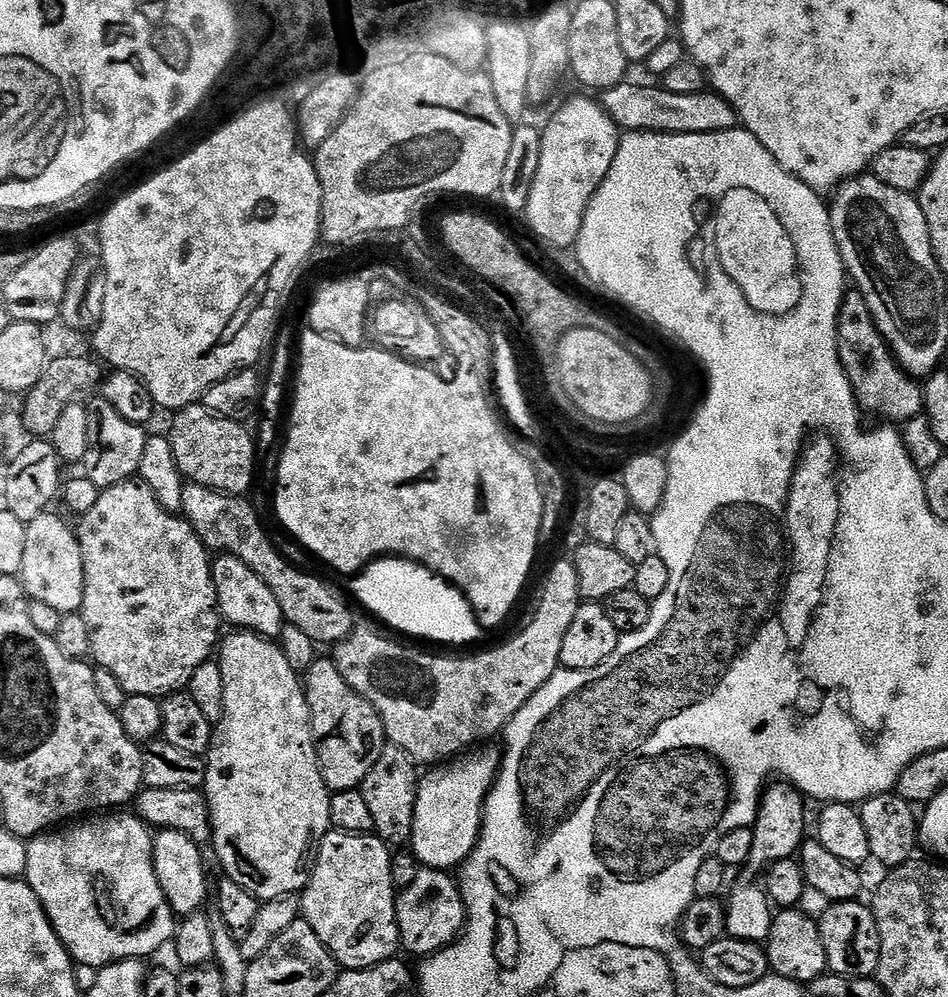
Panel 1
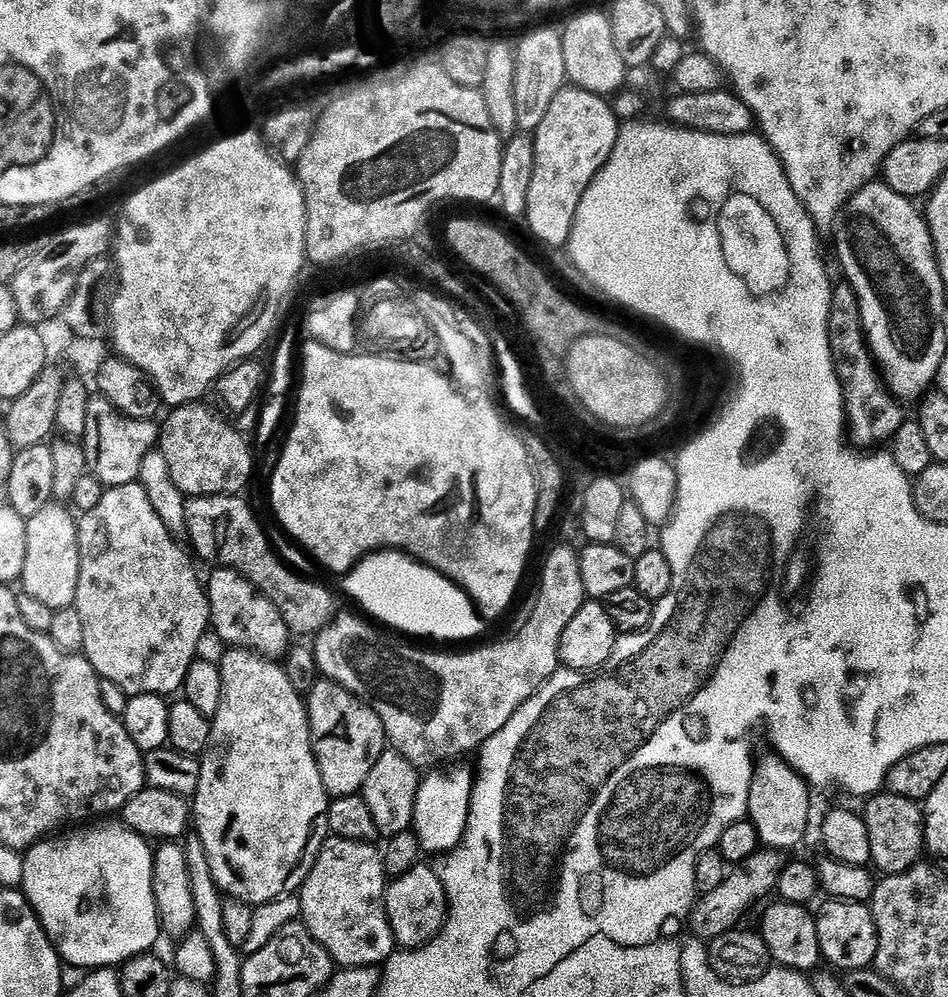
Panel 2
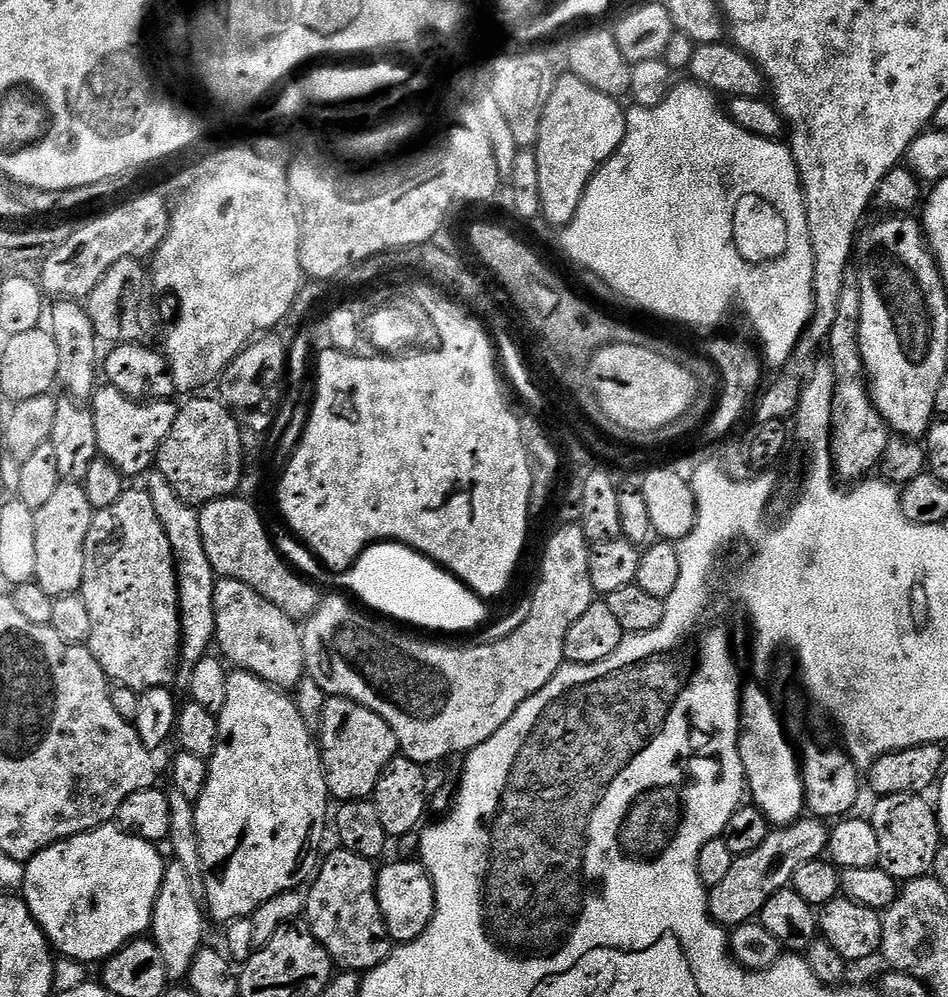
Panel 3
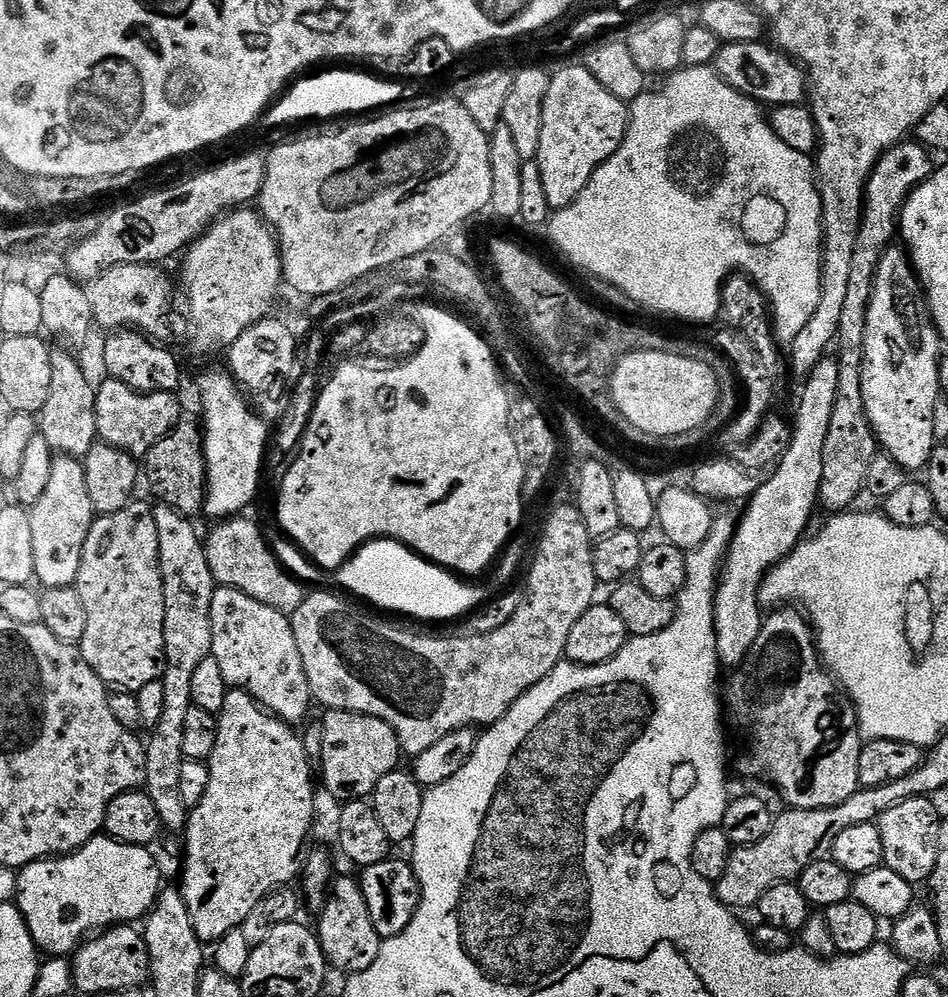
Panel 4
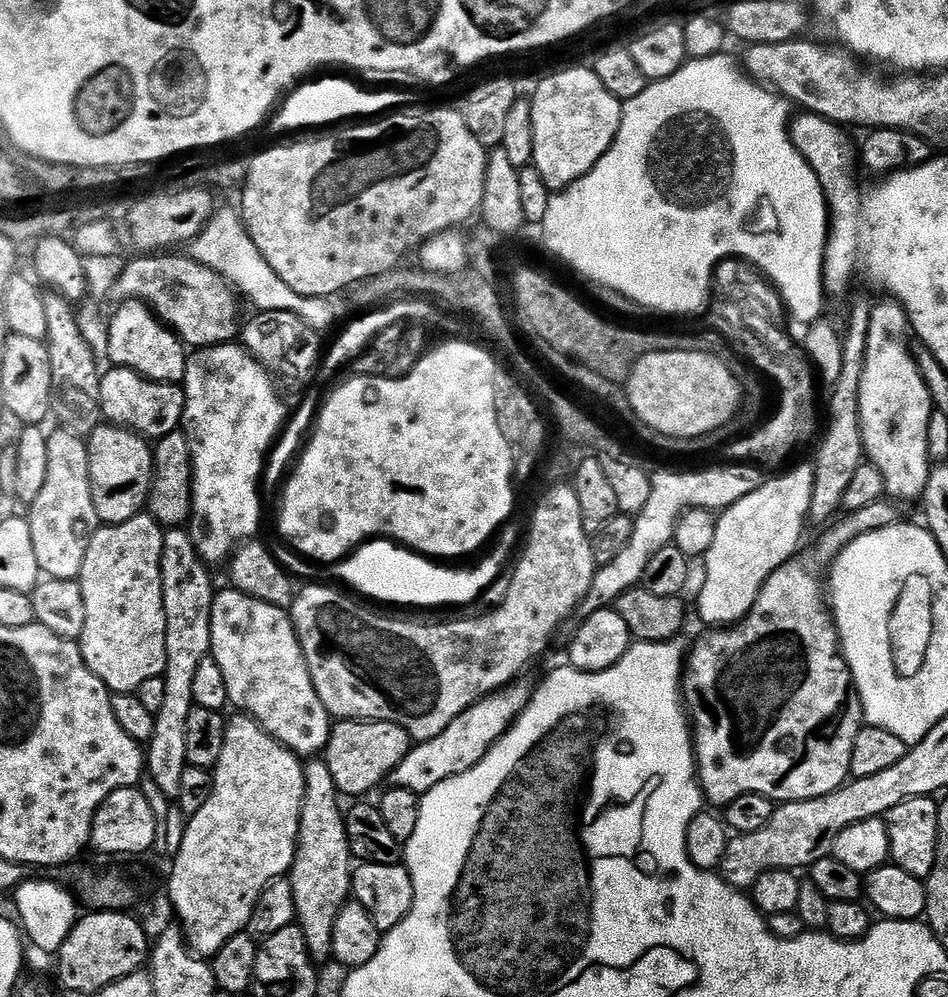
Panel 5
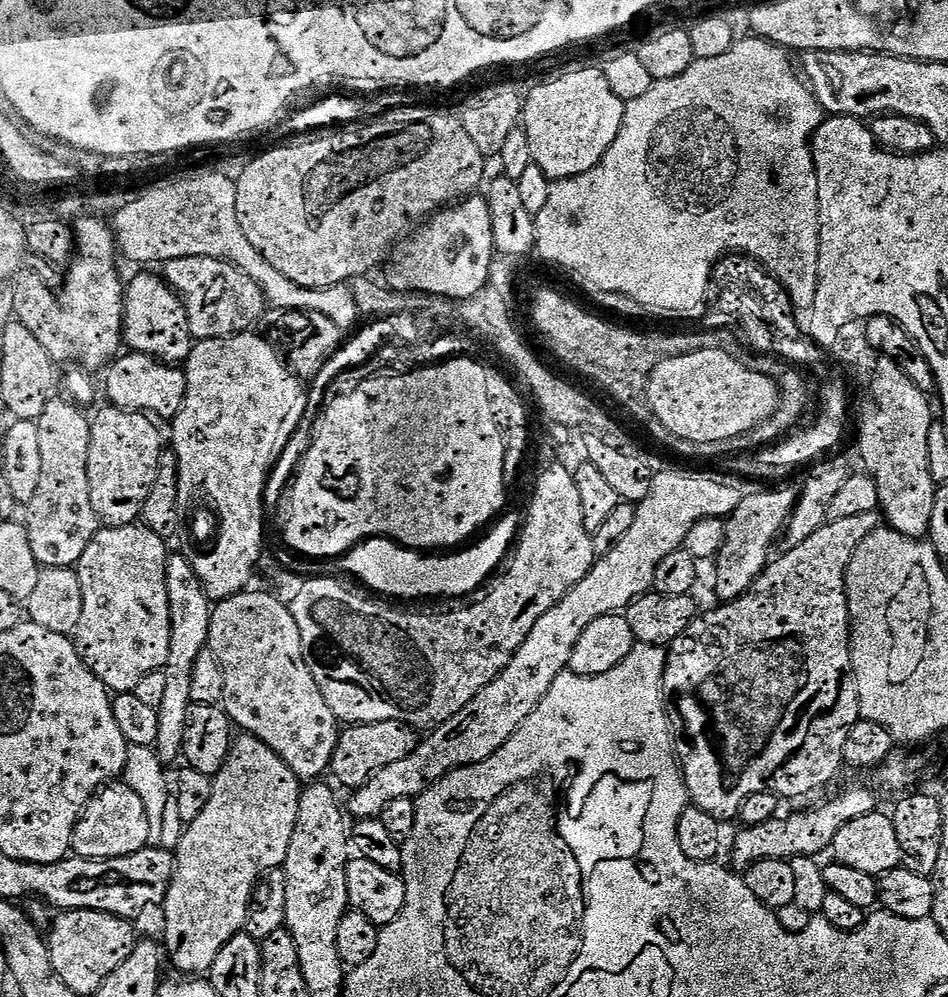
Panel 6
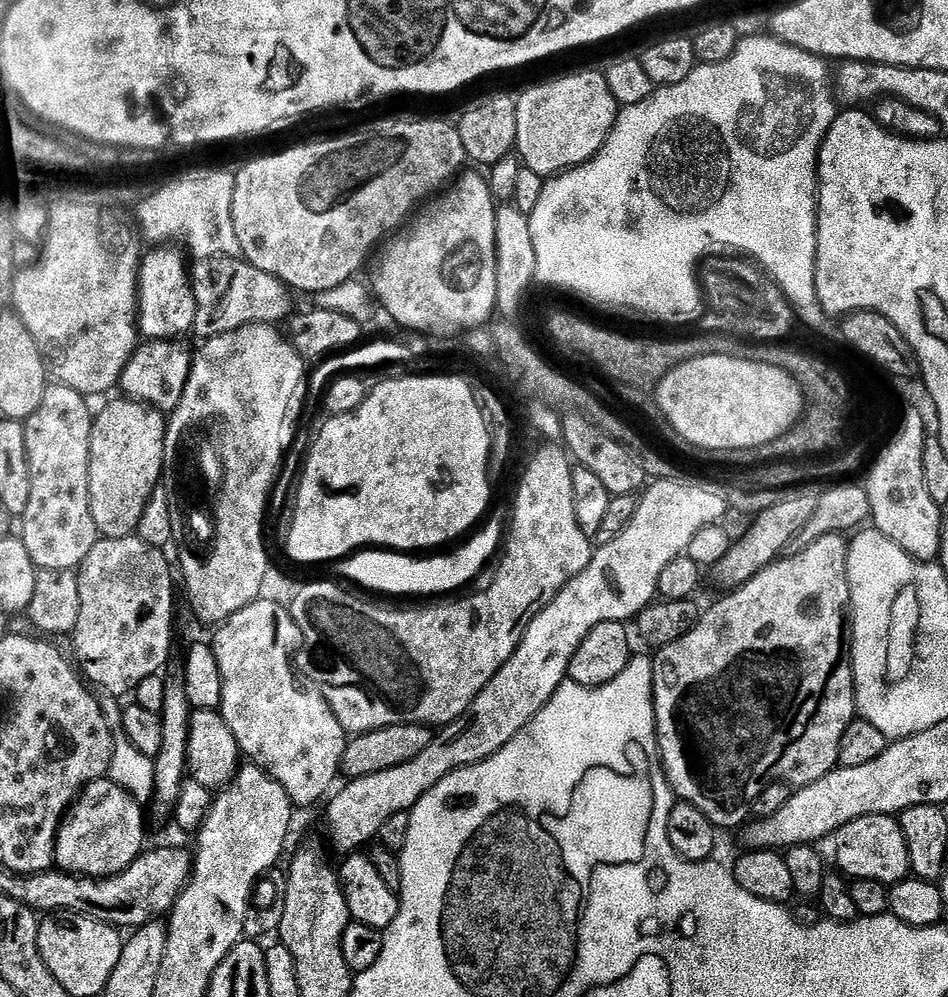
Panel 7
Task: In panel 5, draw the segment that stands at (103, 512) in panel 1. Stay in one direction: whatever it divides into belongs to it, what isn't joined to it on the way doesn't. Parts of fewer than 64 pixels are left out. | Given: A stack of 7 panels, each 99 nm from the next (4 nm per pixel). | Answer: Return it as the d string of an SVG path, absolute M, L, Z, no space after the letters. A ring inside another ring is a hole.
M150 514L130 522L97 528L80 571L86 602L86 626L79 646L82 658L109 692L139 693L142 682L166 670L166 610L162 594L162 542L165 529Z

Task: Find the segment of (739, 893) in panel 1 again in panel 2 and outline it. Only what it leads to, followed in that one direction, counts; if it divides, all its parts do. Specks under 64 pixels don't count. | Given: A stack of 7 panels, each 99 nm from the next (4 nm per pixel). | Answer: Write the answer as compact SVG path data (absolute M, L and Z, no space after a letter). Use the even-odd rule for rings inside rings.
M778 754L764 756L755 761L752 769L748 815L758 830L760 843L780 851L793 850L804 838L812 812L812 794L808 782Z

